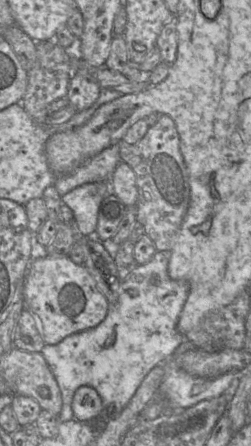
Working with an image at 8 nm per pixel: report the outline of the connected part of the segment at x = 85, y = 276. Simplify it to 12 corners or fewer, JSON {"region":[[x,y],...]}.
{"region":[[69,257],[33,259],[25,309],[45,344],[96,327],[109,303]]}

